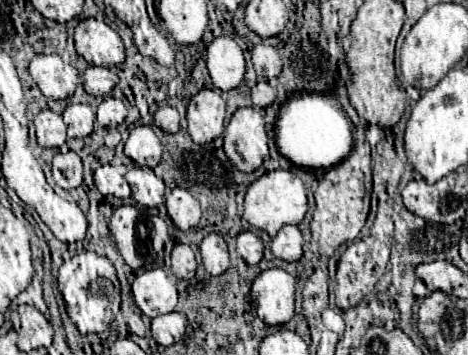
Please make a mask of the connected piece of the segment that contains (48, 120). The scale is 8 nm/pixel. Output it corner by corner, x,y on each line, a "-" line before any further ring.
50,109
42,110
36,119
36,137
40,147
62,147
66,141
66,125
62,121
62,115
54,113

